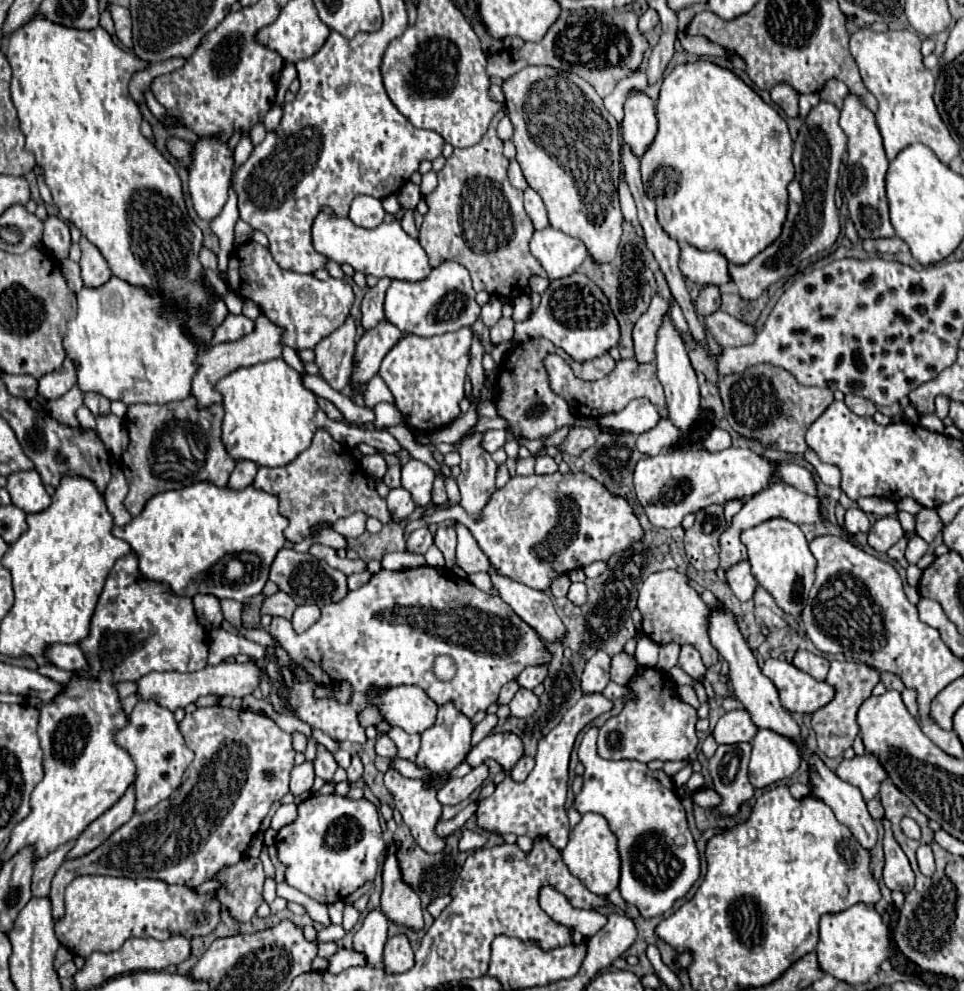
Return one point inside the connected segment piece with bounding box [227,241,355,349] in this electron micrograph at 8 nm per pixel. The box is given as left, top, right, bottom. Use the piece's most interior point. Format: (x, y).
(307, 309)

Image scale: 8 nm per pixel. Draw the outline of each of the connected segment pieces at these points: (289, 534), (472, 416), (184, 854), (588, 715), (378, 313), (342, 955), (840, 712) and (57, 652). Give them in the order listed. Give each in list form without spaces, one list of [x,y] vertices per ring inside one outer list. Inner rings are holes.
[[[315,433],[311,447],[305,449],[289,465],[277,469],[259,467],[253,487],[279,499],[279,513],[289,519],[289,527],[283,531],[283,535],[287,541],[299,543],[309,535],[315,523],[335,523],[337,519],[347,517],[355,511],[363,511],[369,517],[379,519],[381,523],[391,521],[385,499],[381,499],[377,491],[367,485],[367,479],[359,477],[359,473],[361,467],[351,449],[345,449],[329,433]]]
[[[471,404],[467,413],[458,420],[455,420],[450,426],[441,429],[438,433],[430,435],[433,444],[451,443],[454,444],[477,422],[477,413],[475,404]]]
[[[221,705],[215,707],[201,707],[193,713],[187,713],[179,723],[179,729],[185,737],[187,747],[195,753],[181,787],[169,801],[155,805],[149,813],[133,815],[129,823],[119,827],[103,845],[95,851],[65,861],[61,869],[57,869],[49,901],[53,907],[53,919],[61,919],[65,913],[63,907],[63,893],[65,887],[79,875],[113,875],[113,877],[151,877],[171,885],[185,885],[185,887],[199,887],[209,877],[217,873],[217,869],[225,865],[235,865],[247,851],[251,837],[259,831],[263,817],[269,813],[271,805],[279,801],[283,795],[289,793],[289,773],[293,769],[295,751],[291,745],[291,735],[279,729],[271,719],[251,713],[251,711],[233,711]],[[271,771],[273,777],[265,783],[265,791],[259,791],[259,775]]]
[[[593,693],[593,695],[583,695],[577,705],[573,705],[565,715],[563,721],[551,731],[547,733],[541,741],[539,741],[539,749],[537,749],[537,765],[535,769],[529,773],[529,777],[523,783],[513,783],[511,777],[507,775],[493,791],[491,797],[481,799],[479,807],[477,807],[477,825],[489,833],[499,833],[499,835],[527,835],[533,841],[537,837],[545,837],[549,839],[549,843],[563,851],[563,847],[567,845],[569,839],[569,821],[567,821],[567,811],[565,811],[565,797],[567,797],[567,781],[569,781],[569,773],[567,773],[567,765],[569,765],[569,755],[575,743],[577,733],[591,723],[597,715],[609,711],[613,707],[613,703],[603,697],[601,693]]]
[[[383,277],[375,287],[371,287],[361,303],[361,325],[365,331],[373,329],[379,321],[383,321],[383,299],[385,289],[389,287],[389,279]]]
[[[341,949],[337,955],[331,957],[329,971],[339,973],[347,967],[357,967],[357,965],[365,965],[365,957],[361,957],[361,953],[353,951],[353,949]]]
[[[831,661],[827,683],[835,687],[835,697],[833,697],[833,701],[829,701],[827,705],[823,705],[821,709],[817,709],[811,715],[811,727],[817,733],[819,749],[827,757],[841,757],[843,751],[853,745],[853,739],[859,733],[857,719],[855,719],[857,709],[871,695],[873,687],[879,681],[881,681],[881,671],[875,667],[869,667],[863,663],[853,663],[853,661]]]
[[[53,645],[45,649],[45,657],[49,657],[55,667],[65,671],[89,671],[89,663],[77,645]]]

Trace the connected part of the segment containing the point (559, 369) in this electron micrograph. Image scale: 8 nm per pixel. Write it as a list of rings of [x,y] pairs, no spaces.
[[[557,353],[545,355],[543,365],[547,369],[549,387],[553,389],[553,393],[557,393],[559,397],[563,397],[569,403],[569,411],[573,413],[573,417],[579,417],[579,419],[599,419],[603,415],[617,413],[617,411],[625,409],[627,403],[637,397],[647,397],[657,407],[665,405],[663,389],[661,389],[661,385],[655,385],[657,367],[653,363],[637,365],[637,361],[633,361],[633,359],[621,359],[615,363],[615,369],[599,381],[577,379],[573,369],[567,365],[567,361],[563,357],[559,357]]]

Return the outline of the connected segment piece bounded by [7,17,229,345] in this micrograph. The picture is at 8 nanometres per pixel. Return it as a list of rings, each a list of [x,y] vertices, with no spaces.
[[[33,17],[27,25],[23,25],[21,29],[13,31],[11,37],[9,37],[9,45],[7,45],[7,61],[13,69],[13,79],[11,79],[11,95],[13,95],[13,103],[15,103],[15,109],[19,113],[19,121],[21,121],[21,131],[27,139],[27,149],[35,155],[35,163],[43,169],[43,177],[45,177],[45,185],[49,187],[51,195],[53,195],[53,201],[59,209],[59,213],[63,215],[65,221],[71,221],[83,237],[87,237],[99,251],[101,255],[105,257],[105,261],[109,263],[111,271],[115,277],[127,281],[129,285],[135,285],[135,287],[141,287],[141,289],[147,289],[149,293],[159,293],[163,297],[163,317],[169,317],[169,315],[183,315],[183,325],[185,325],[185,333],[193,337],[193,341],[197,345],[205,345],[213,339],[215,335],[215,329],[225,321],[225,317],[229,315],[229,309],[225,305],[225,301],[217,295],[217,293],[211,293],[207,291],[205,287],[205,269],[203,265],[199,263],[199,251],[203,247],[203,233],[201,229],[191,221],[187,209],[185,209],[185,201],[183,201],[183,191],[181,191],[181,179],[175,171],[175,167],[159,153],[159,149],[147,141],[141,131],[139,131],[139,125],[141,125],[141,113],[139,113],[139,107],[133,99],[129,99],[129,79],[135,71],[143,69],[147,63],[141,61],[139,57],[135,57],[133,53],[127,53],[123,49],[119,49],[111,35],[103,29],[103,27],[97,27],[97,29],[89,29],[89,31],[81,31],[81,29],[65,29],[63,25],[53,25],[51,21],[45,21],[43,17]]]

